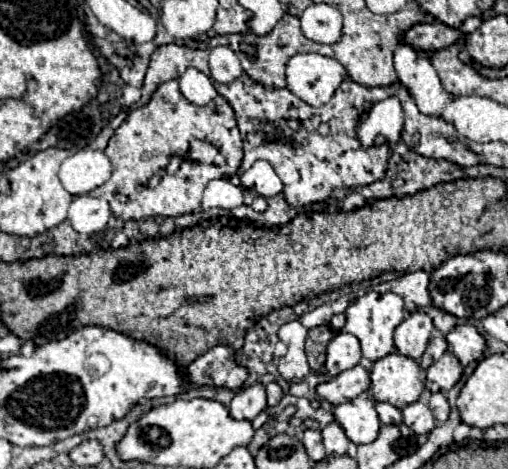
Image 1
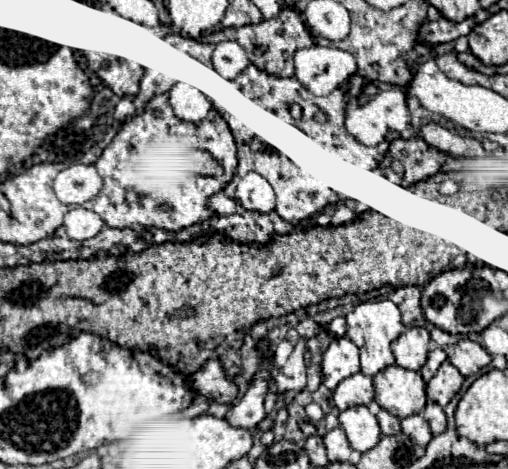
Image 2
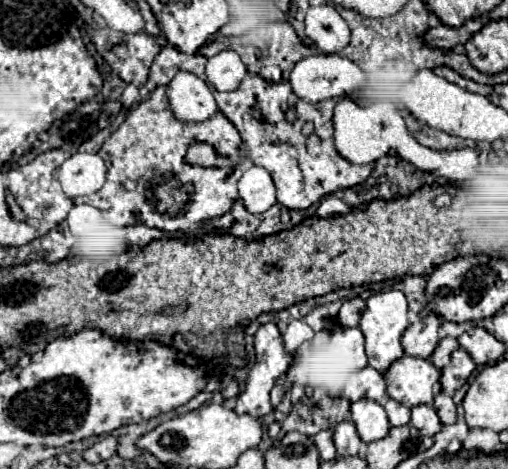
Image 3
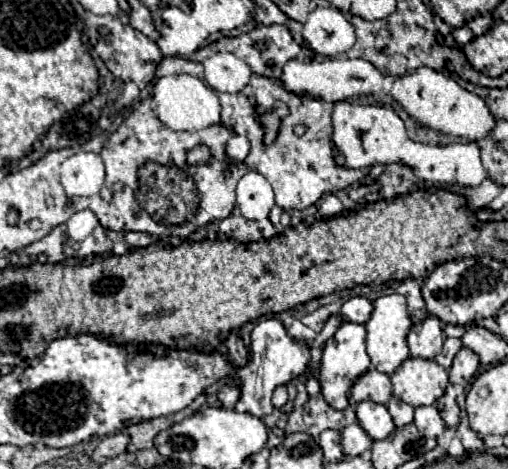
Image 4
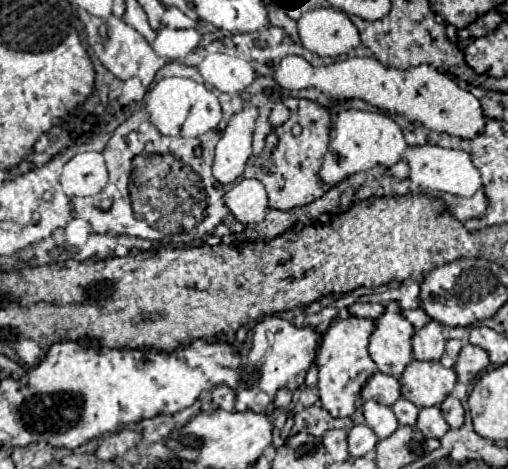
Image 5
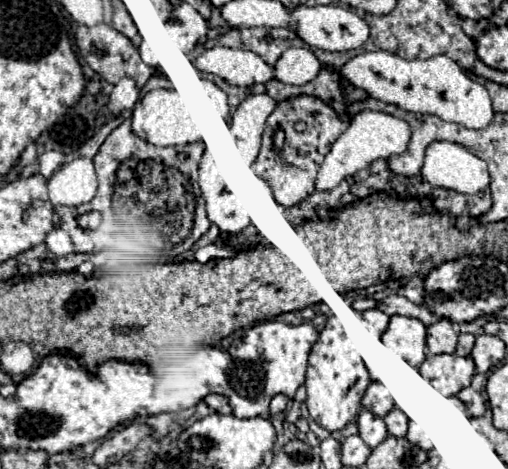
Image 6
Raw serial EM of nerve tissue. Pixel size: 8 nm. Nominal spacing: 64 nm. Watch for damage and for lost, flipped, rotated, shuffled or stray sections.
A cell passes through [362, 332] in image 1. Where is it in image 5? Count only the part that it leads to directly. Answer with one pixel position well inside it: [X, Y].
[391, 347]

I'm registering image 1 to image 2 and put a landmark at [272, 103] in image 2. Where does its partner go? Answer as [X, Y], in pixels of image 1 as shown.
[267, 113]

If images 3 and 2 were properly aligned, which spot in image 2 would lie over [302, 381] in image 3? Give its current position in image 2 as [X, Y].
[298, 388]

